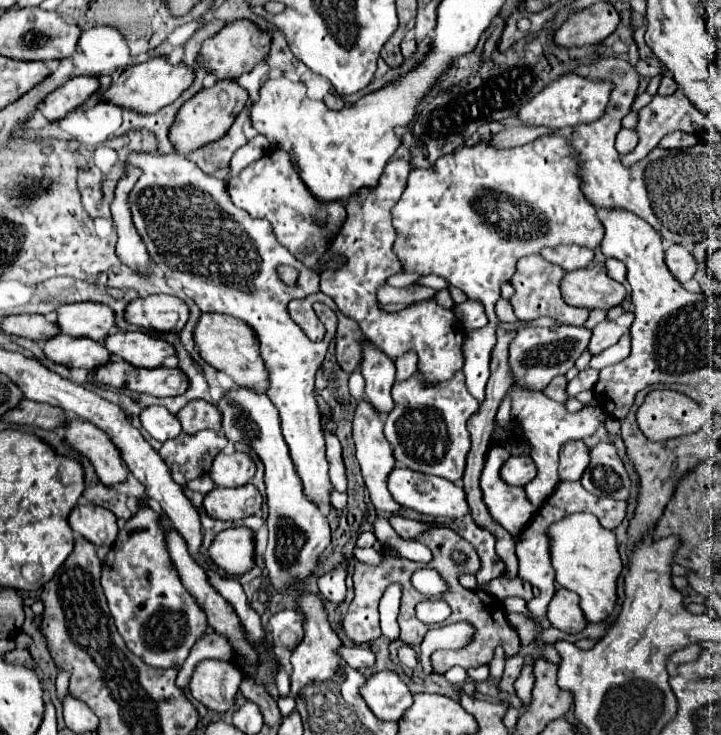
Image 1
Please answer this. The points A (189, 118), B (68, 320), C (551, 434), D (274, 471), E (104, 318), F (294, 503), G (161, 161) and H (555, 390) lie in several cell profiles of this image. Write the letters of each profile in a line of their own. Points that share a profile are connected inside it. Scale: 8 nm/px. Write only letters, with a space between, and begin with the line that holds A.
A
B E
C
D F
G
H

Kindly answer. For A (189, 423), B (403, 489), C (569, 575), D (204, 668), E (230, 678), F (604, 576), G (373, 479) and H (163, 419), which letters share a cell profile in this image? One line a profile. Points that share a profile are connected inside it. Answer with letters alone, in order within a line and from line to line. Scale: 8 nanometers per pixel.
A
B
C F
D E
G
H

